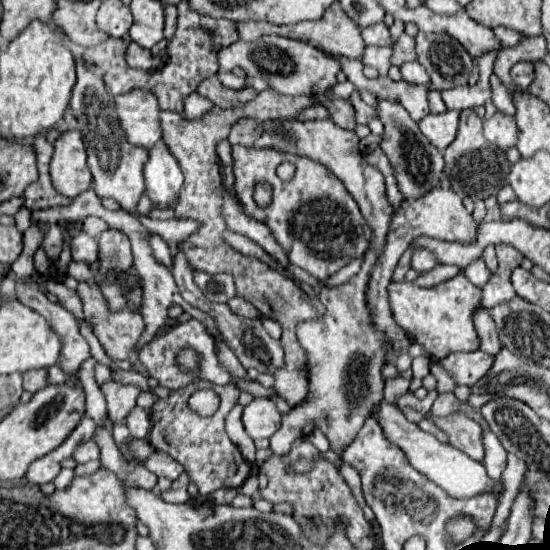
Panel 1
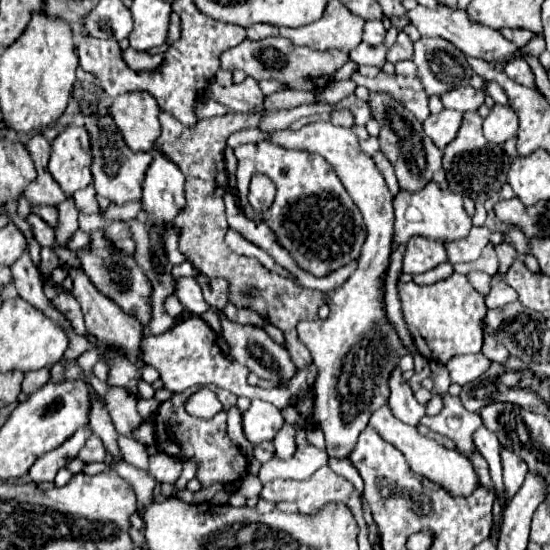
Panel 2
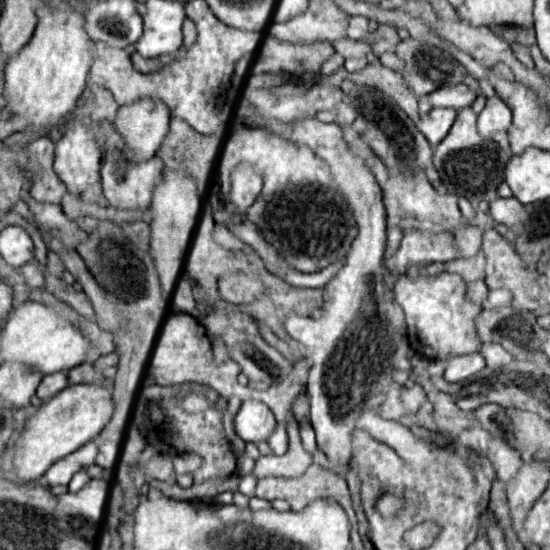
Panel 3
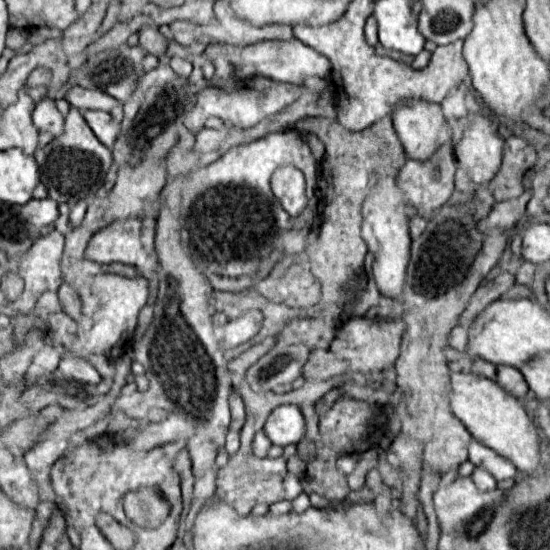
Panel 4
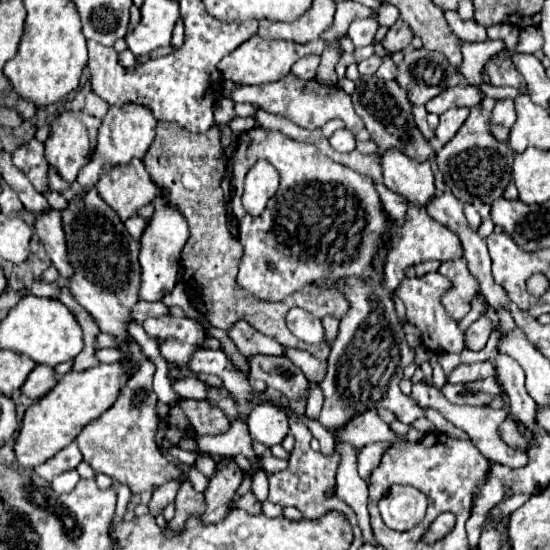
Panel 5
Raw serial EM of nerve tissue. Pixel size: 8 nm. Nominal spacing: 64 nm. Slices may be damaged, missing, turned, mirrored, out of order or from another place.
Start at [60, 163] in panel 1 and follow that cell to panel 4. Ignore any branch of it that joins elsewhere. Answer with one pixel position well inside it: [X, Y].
[477, 147]

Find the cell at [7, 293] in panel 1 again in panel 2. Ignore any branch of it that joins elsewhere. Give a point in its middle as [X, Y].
[2, 275]

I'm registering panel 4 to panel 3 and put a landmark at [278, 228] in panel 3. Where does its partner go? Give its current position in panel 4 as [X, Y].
[258, 232]

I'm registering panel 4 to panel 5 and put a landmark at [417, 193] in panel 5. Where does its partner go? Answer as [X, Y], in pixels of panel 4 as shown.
[132, 193]

